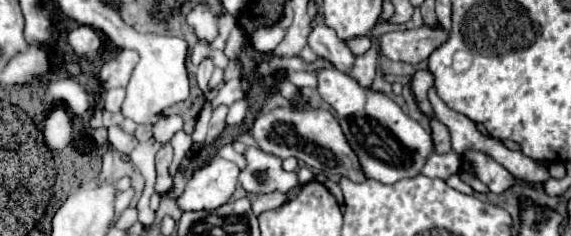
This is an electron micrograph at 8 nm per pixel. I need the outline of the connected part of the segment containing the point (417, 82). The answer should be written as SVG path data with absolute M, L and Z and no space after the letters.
M418 71L414 77L412 77L412 89L414 89L414 95L416 95L416 99L418 99L418 105L420 105L420 109L424 111L424 113L428 113L428 115L432 115L432 107L430 107L430 103L428 103L428 99L426 99L426 93L428 93L428 89L434 85L434 77L430 75L430 71Z

